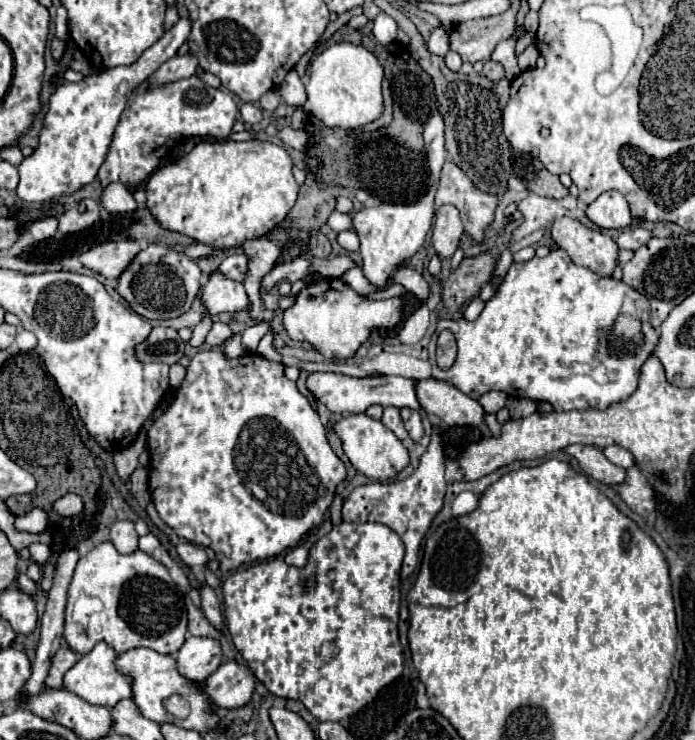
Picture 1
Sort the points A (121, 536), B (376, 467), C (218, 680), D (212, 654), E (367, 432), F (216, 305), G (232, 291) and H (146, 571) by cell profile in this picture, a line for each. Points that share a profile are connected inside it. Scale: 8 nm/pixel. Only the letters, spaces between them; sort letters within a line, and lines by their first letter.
A
B E
C
D
F G
H

